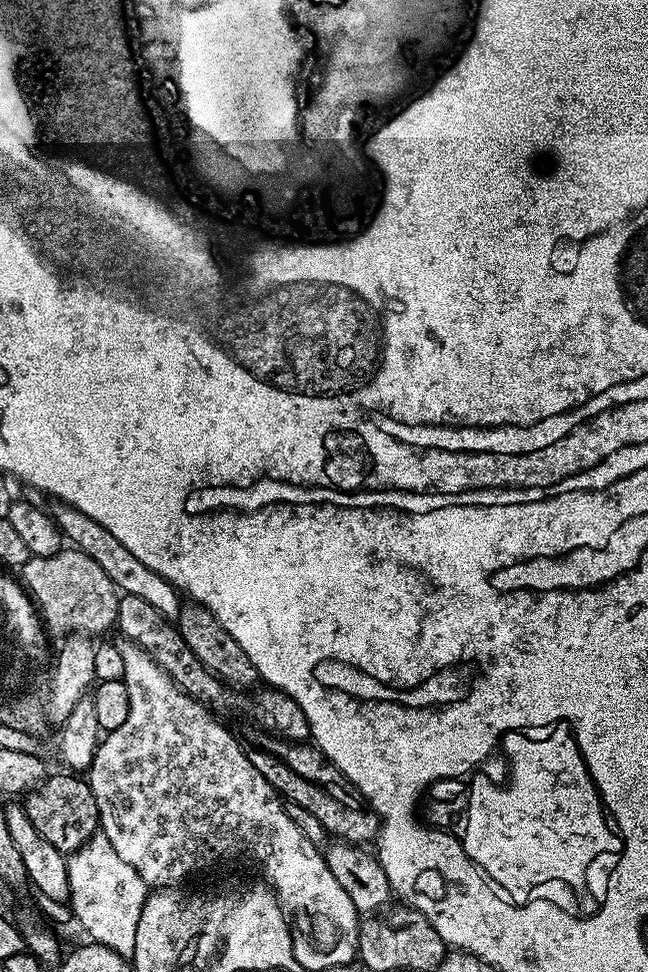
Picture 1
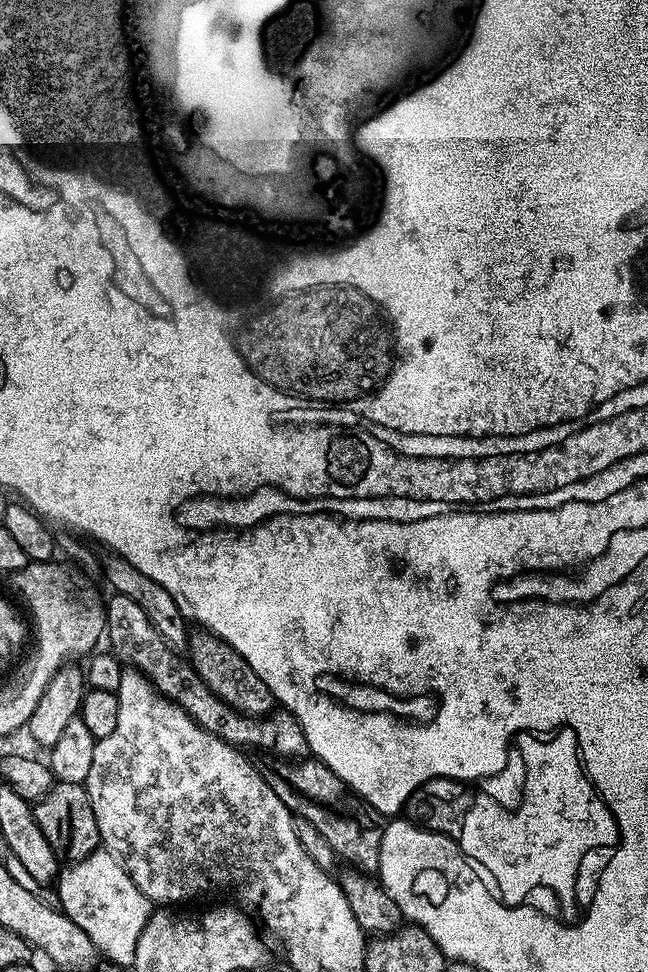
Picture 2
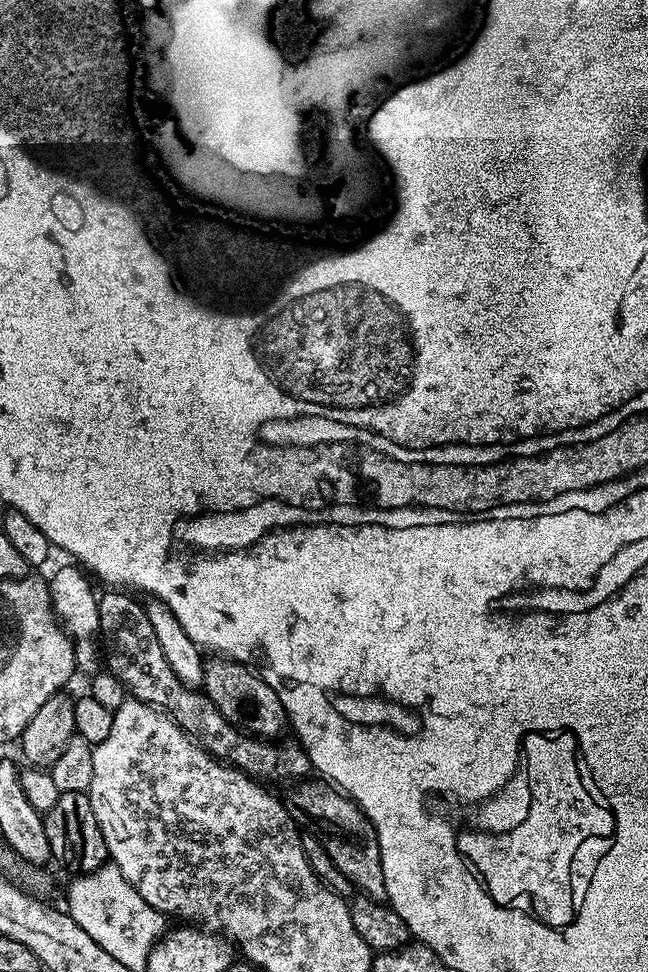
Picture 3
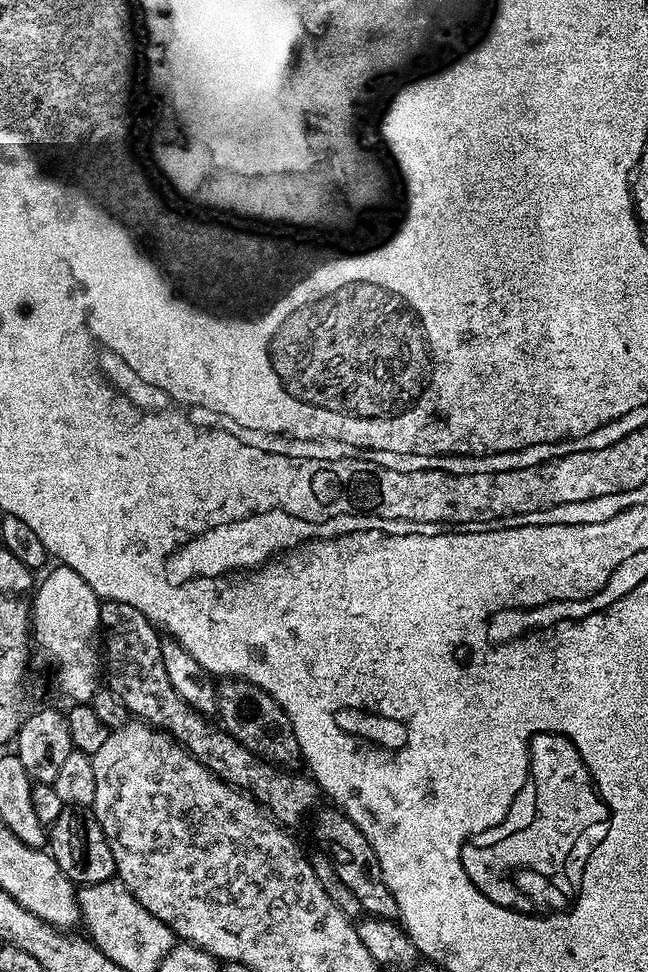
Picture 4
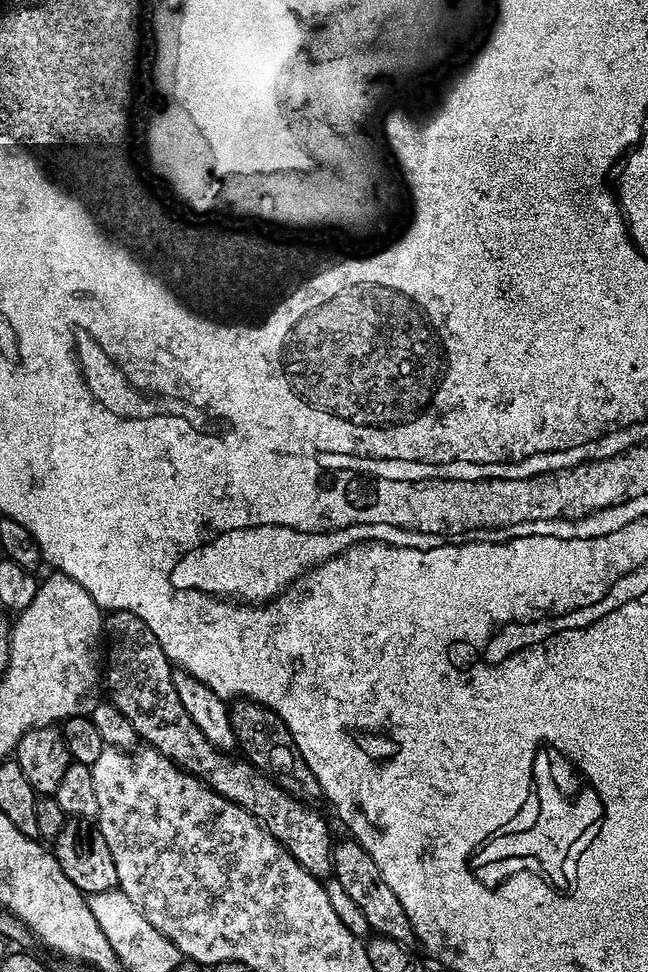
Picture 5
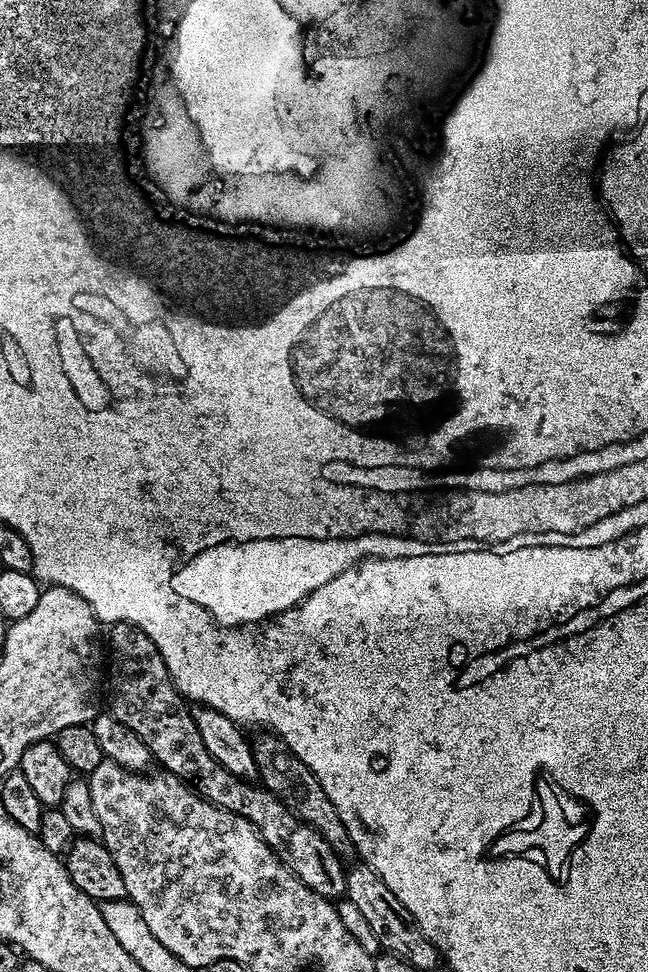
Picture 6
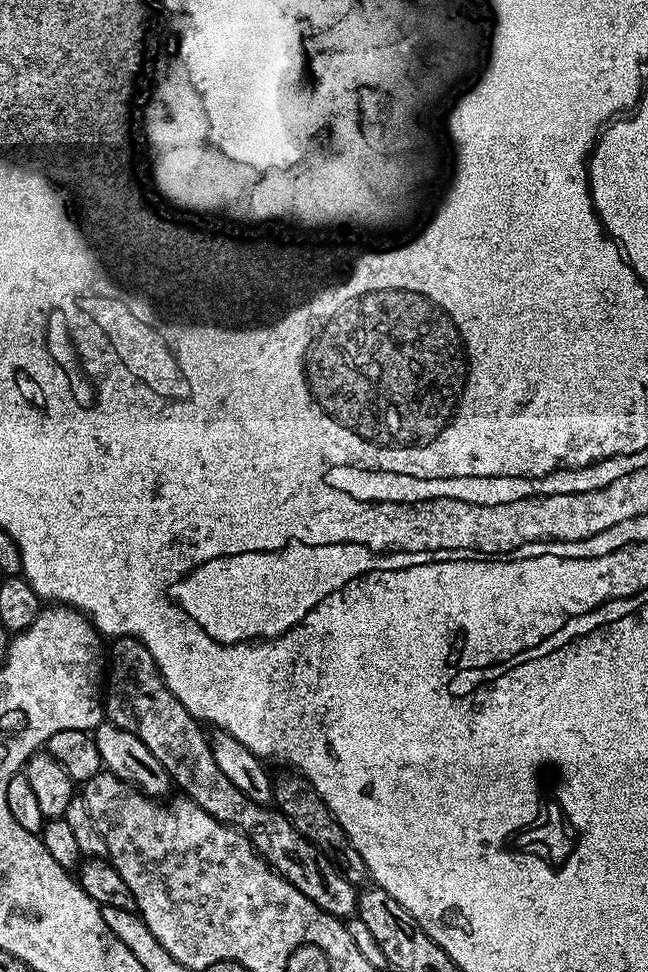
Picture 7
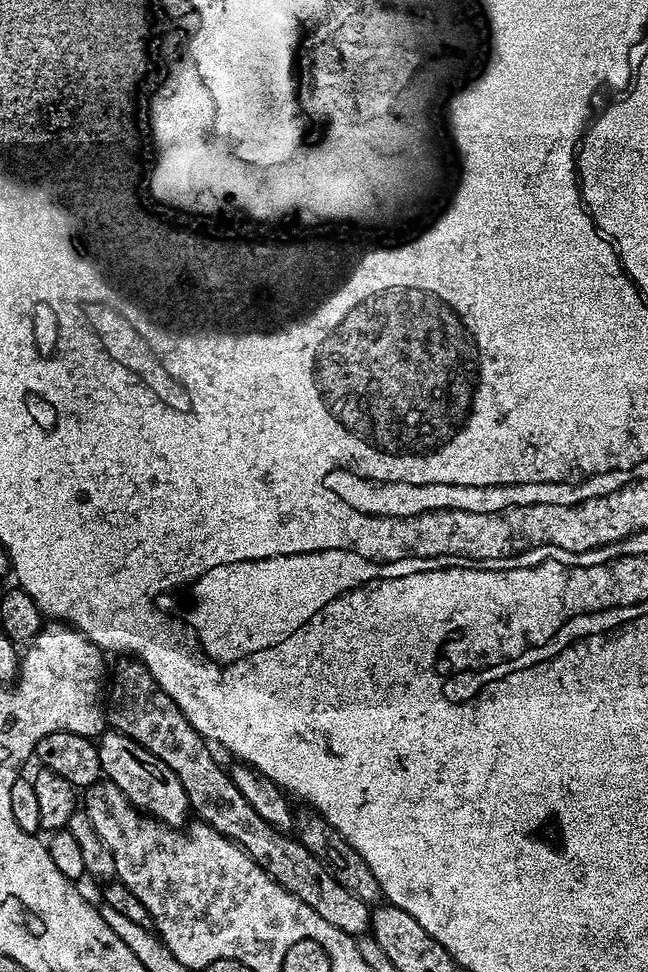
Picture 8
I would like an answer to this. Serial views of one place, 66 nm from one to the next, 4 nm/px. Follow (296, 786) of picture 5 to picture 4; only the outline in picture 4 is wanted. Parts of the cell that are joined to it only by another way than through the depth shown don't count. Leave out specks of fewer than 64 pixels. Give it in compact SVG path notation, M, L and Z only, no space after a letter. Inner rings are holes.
M239 678L221 679L216 685L215 715L220 716L221 722L224 723L223 731L253 757L275 764L284 770L291 769L291 764L301 763L302 757L294 726L288 720L282 706L278 706L276 699L254 682Z

